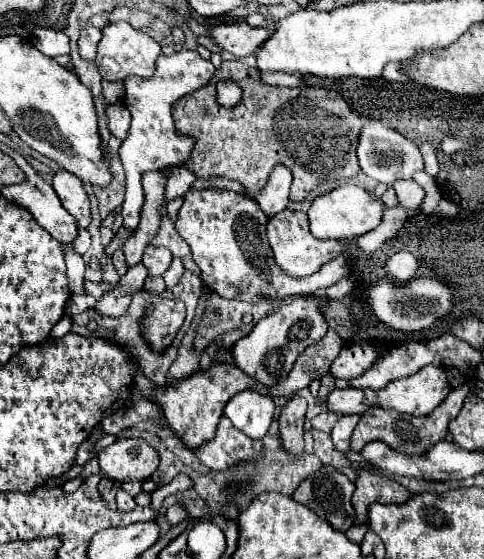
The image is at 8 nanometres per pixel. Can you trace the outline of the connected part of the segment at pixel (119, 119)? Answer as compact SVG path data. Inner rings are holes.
M110 104L106 108L106 120L108 120L108 130L114 138L120 142L126 140L128 128L130 128L130 112L124 104Z

